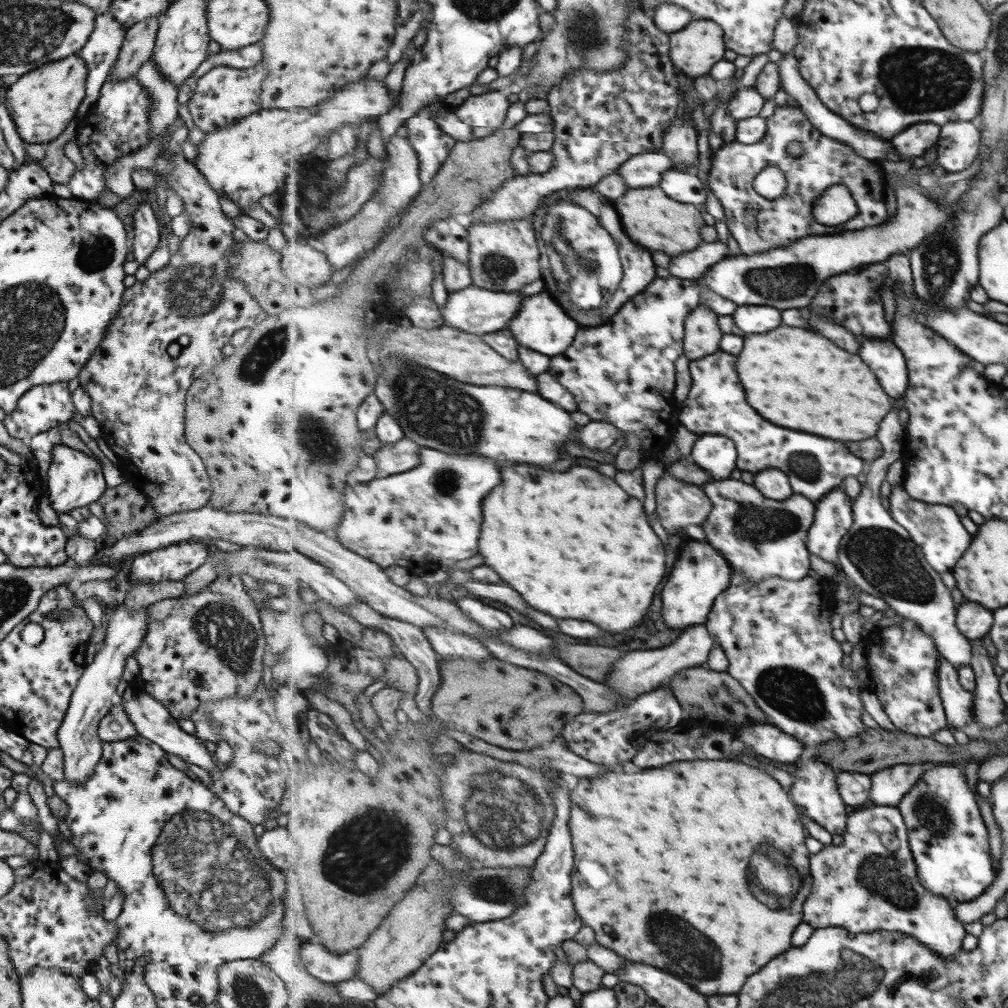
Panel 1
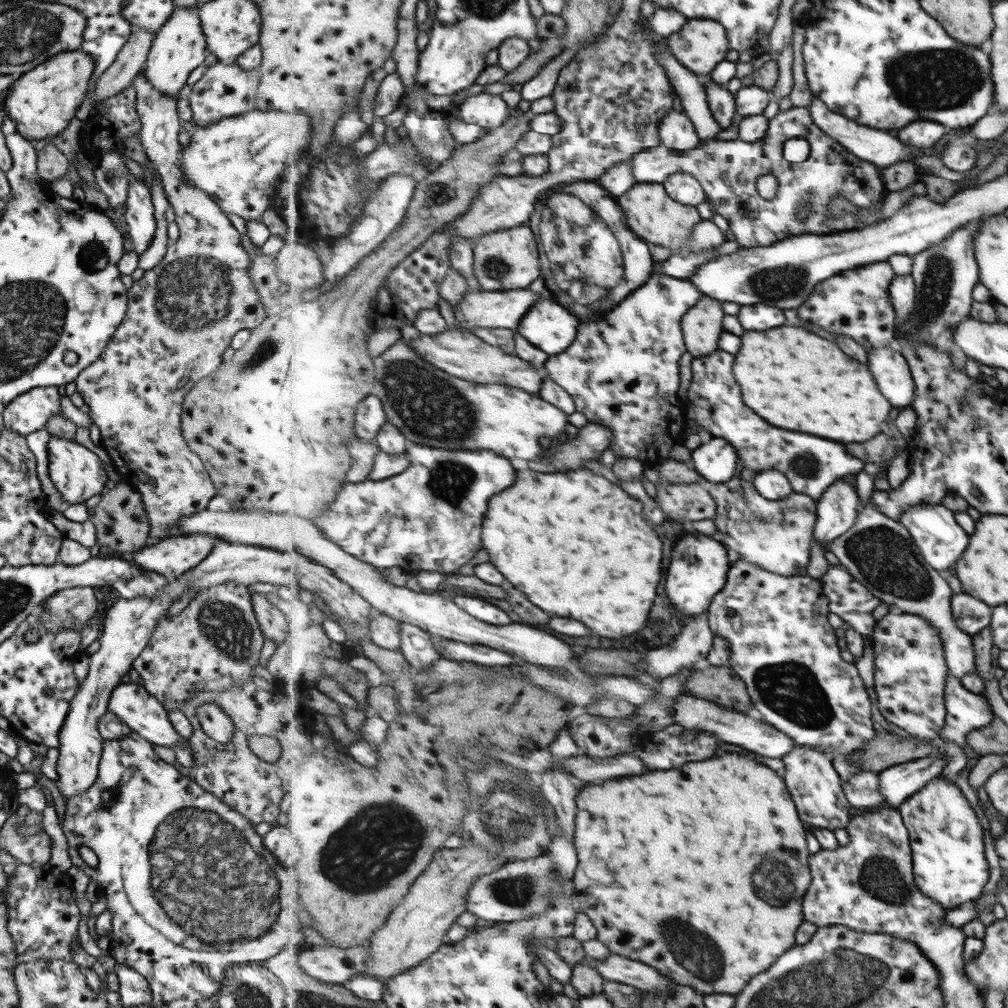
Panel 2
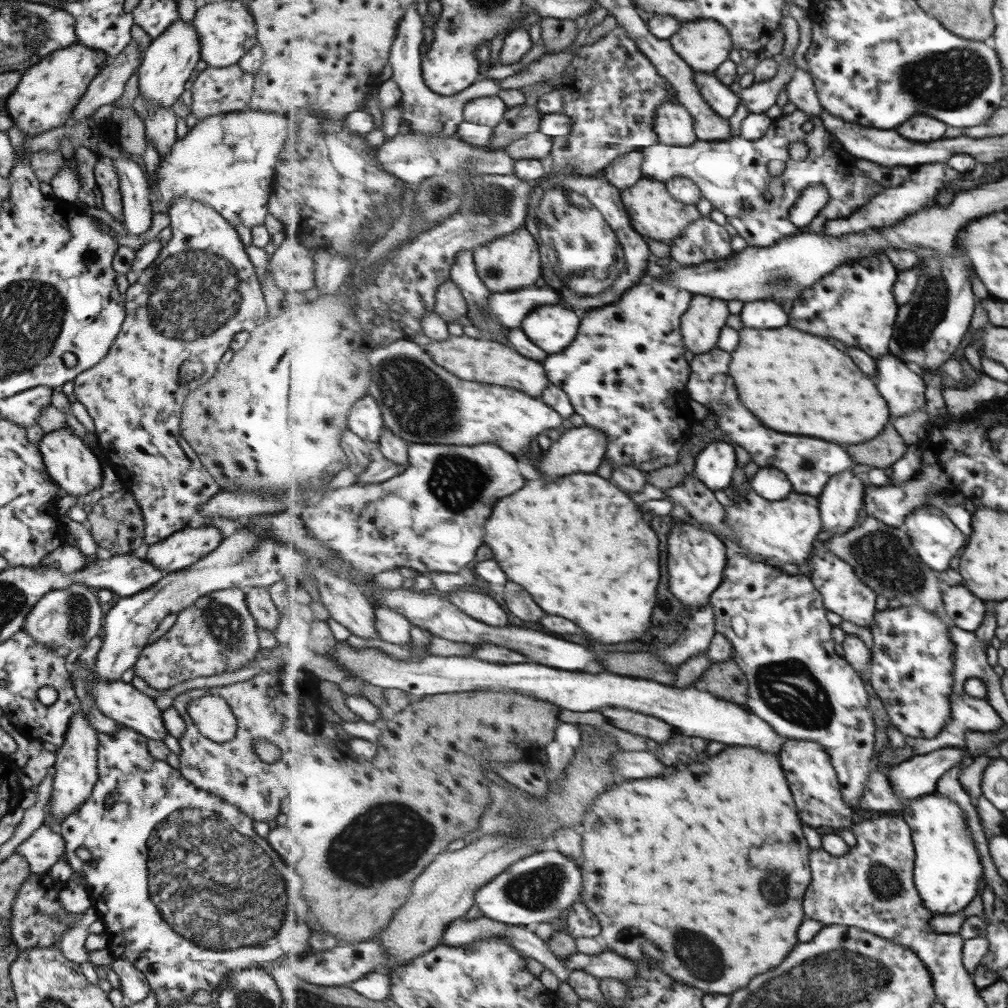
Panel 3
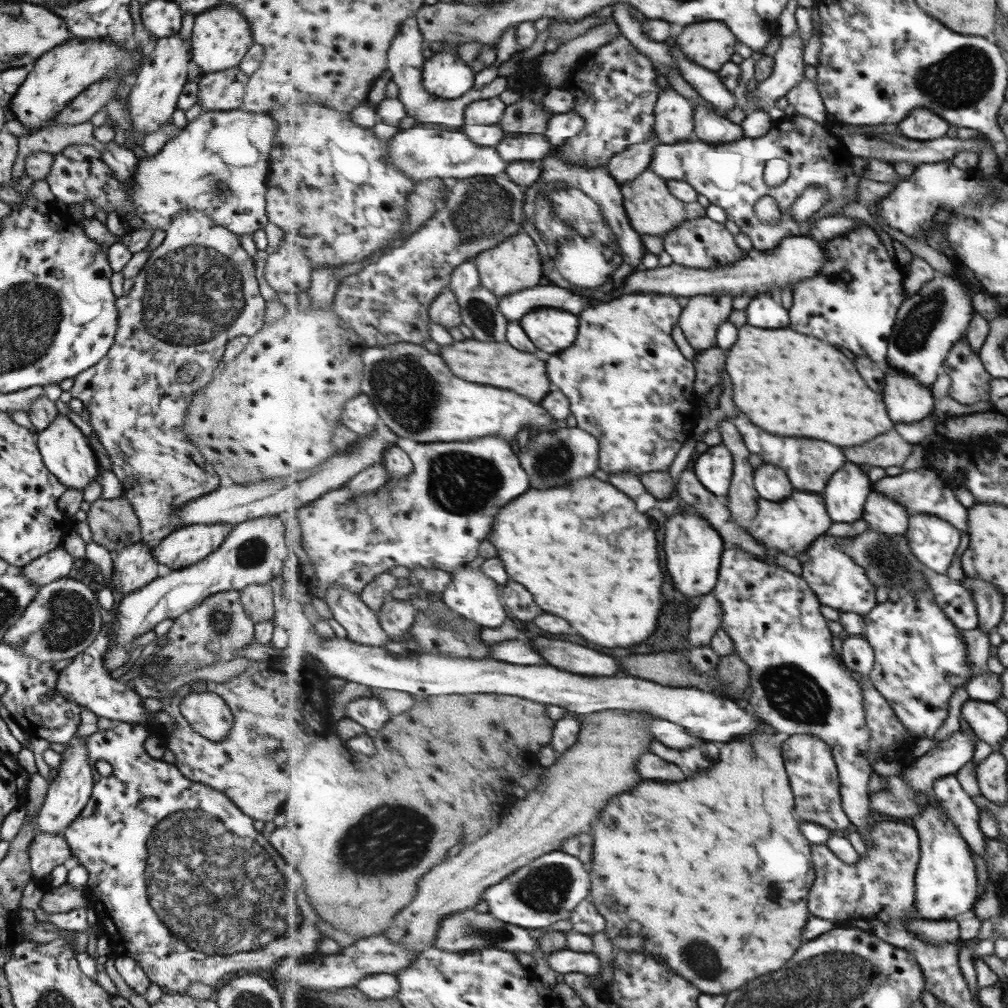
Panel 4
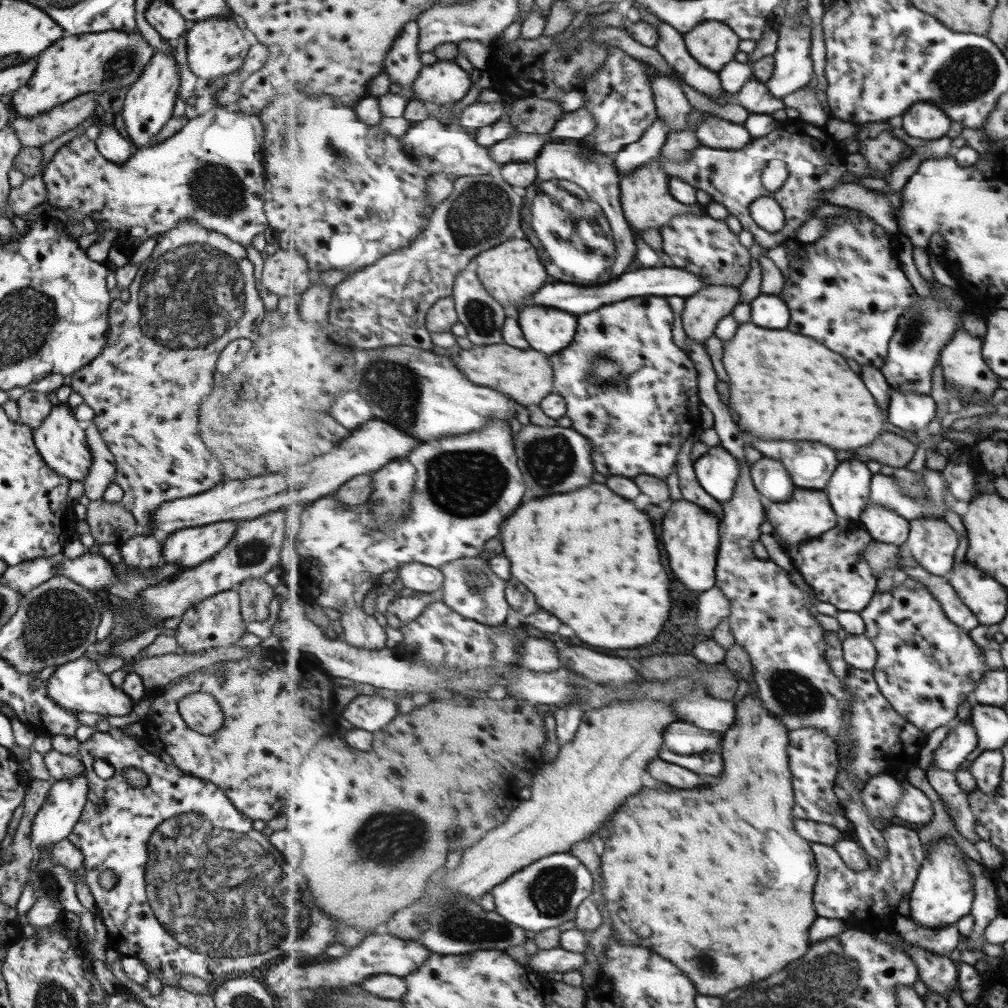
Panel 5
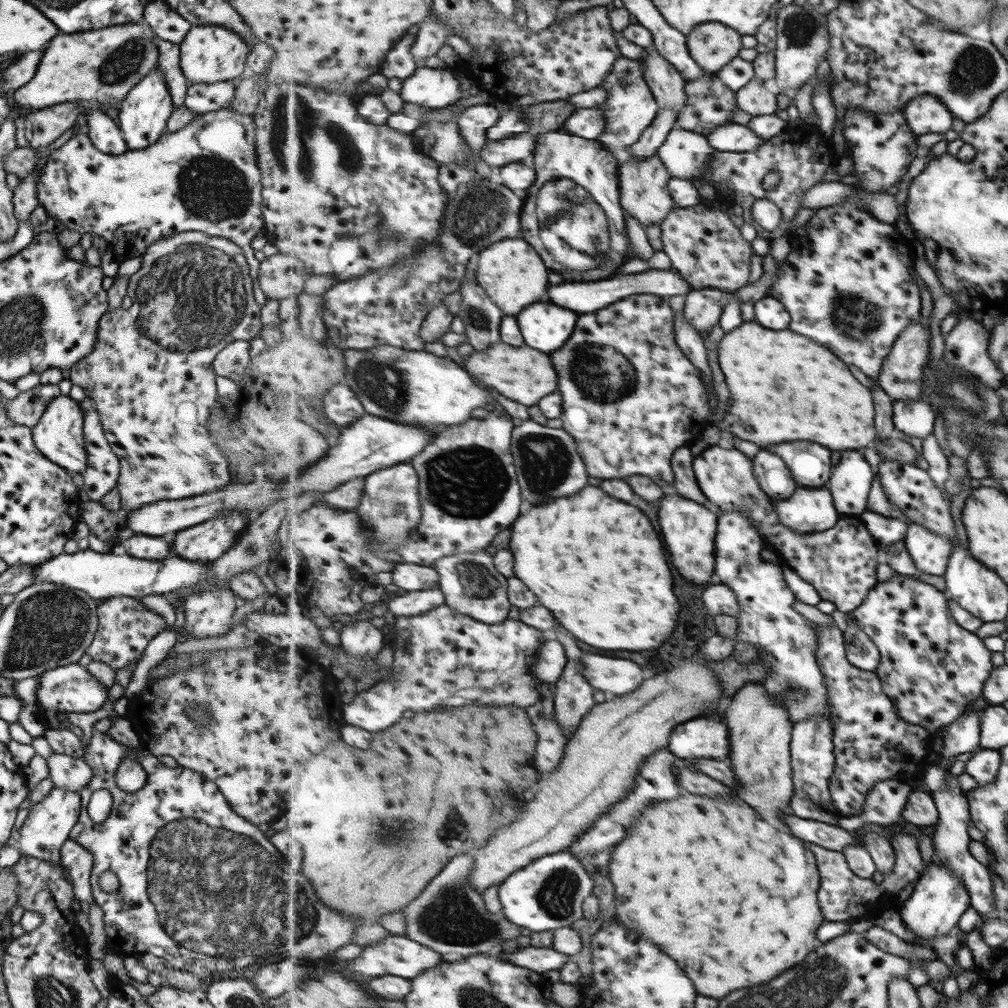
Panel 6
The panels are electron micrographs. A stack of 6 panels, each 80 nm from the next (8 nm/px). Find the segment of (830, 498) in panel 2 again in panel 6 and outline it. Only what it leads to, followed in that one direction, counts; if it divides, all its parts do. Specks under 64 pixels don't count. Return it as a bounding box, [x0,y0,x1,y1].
[829,450,875,516]

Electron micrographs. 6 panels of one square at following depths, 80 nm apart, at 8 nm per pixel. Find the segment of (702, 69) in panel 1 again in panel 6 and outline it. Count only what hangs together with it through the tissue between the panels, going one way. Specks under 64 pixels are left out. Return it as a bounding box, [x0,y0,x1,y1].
[687,23,743,74]

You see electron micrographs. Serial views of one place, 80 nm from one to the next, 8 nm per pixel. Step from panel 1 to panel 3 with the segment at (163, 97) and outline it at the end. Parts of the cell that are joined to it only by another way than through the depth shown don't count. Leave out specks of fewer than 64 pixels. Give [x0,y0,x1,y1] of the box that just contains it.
[72,94,267,545]

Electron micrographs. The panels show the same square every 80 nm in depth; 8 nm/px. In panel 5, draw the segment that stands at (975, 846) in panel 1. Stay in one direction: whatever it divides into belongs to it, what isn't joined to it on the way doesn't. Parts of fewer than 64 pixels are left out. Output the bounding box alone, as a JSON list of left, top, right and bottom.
[910,836,974,928]

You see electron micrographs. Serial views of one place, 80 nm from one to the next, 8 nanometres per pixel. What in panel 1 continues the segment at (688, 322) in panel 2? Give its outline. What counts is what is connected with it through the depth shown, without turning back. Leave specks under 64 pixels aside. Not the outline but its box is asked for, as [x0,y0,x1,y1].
[684,302,724,361]

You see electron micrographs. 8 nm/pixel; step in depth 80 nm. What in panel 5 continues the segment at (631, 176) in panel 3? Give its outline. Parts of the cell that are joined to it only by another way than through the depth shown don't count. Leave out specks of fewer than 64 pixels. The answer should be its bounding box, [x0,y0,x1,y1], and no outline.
[615,118,669,176]

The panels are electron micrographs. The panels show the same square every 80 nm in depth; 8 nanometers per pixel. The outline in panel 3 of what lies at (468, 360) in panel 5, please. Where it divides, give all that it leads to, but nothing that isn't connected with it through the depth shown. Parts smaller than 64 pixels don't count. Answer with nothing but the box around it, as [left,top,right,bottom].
[425,335,551,398]

